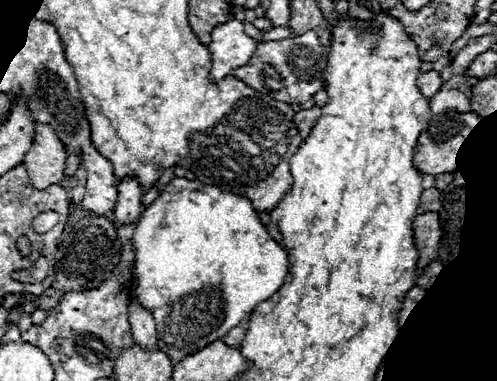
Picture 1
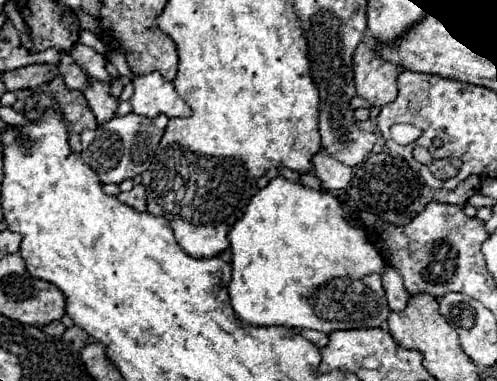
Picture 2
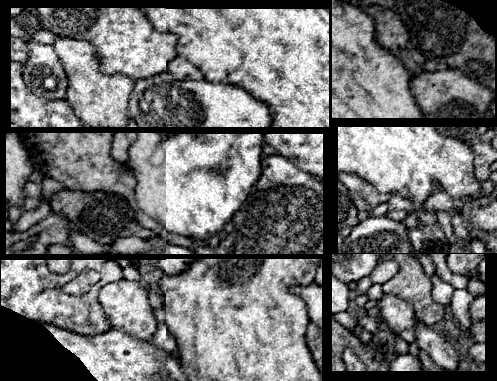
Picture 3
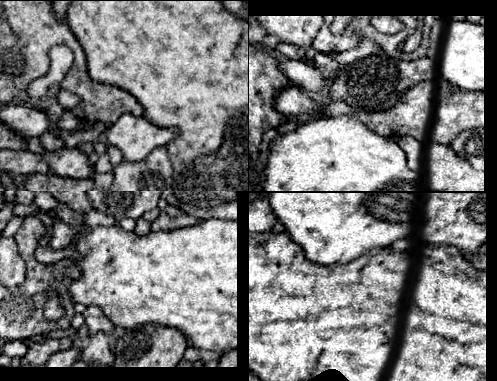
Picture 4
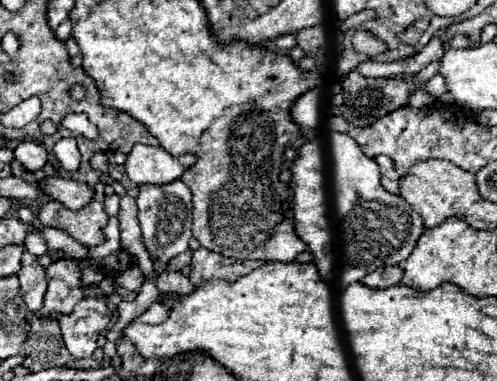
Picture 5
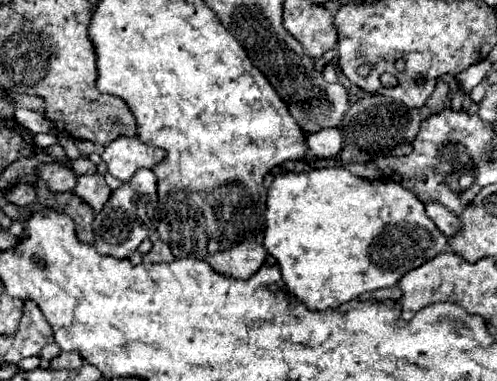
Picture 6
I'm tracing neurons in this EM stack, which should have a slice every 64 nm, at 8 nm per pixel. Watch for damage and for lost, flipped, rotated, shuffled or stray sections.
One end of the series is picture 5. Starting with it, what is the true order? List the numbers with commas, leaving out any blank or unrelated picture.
5, 3, 4, 1, 2, 6

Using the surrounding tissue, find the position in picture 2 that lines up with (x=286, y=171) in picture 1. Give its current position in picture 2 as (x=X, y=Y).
(x=180, y=232)

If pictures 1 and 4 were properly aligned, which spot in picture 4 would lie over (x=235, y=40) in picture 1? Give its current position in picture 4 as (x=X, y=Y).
(x=128, y=138)

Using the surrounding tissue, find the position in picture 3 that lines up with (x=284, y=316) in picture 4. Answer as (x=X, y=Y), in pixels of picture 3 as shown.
(x=318, y=77)

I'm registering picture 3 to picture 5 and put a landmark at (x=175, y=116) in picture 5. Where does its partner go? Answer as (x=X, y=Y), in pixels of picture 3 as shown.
(x=279, y=333)

